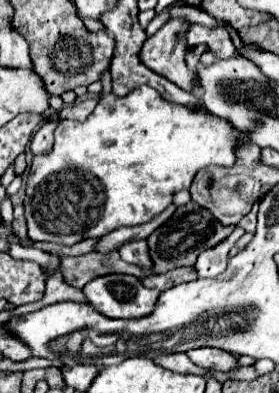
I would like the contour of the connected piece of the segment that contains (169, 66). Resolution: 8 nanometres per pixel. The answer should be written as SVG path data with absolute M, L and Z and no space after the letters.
M170 19L156 35L148 37L142 47L142 61L158 75L176 83L184 91L194 91L196 75L186 65L186 31L190 29L186 19Z

